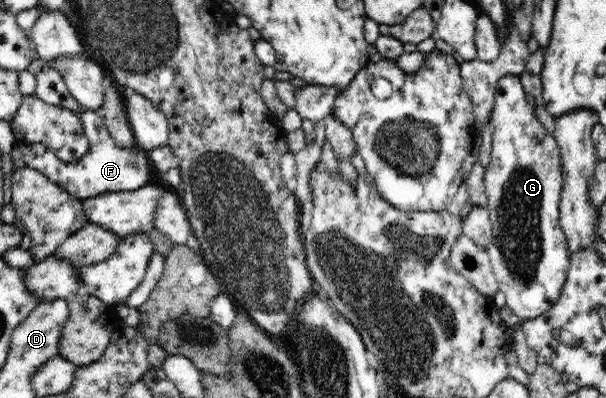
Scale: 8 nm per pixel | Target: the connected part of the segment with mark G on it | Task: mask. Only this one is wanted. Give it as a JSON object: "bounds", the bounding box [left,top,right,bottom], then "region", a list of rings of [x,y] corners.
{"bounds":[483,74,571,320],"region":[[[510,74],[503,76],[496,86],[492,123],[490,161],[484,172],[483,182],[487,197],[487,212],[492,226],[492,241],[487,251],[492,271],[499,283],[499,291],[506,296],[506,308],[521,320],[533,320],[552,309],[562,293],[567,279],[571,256],[568,244],[559,222],[559,203],[563,188],[563,170],[559,147],[553,134],[544,130],[544,125],[536,120],[531,102],[526,99],[522,88],[523,76]]]}

